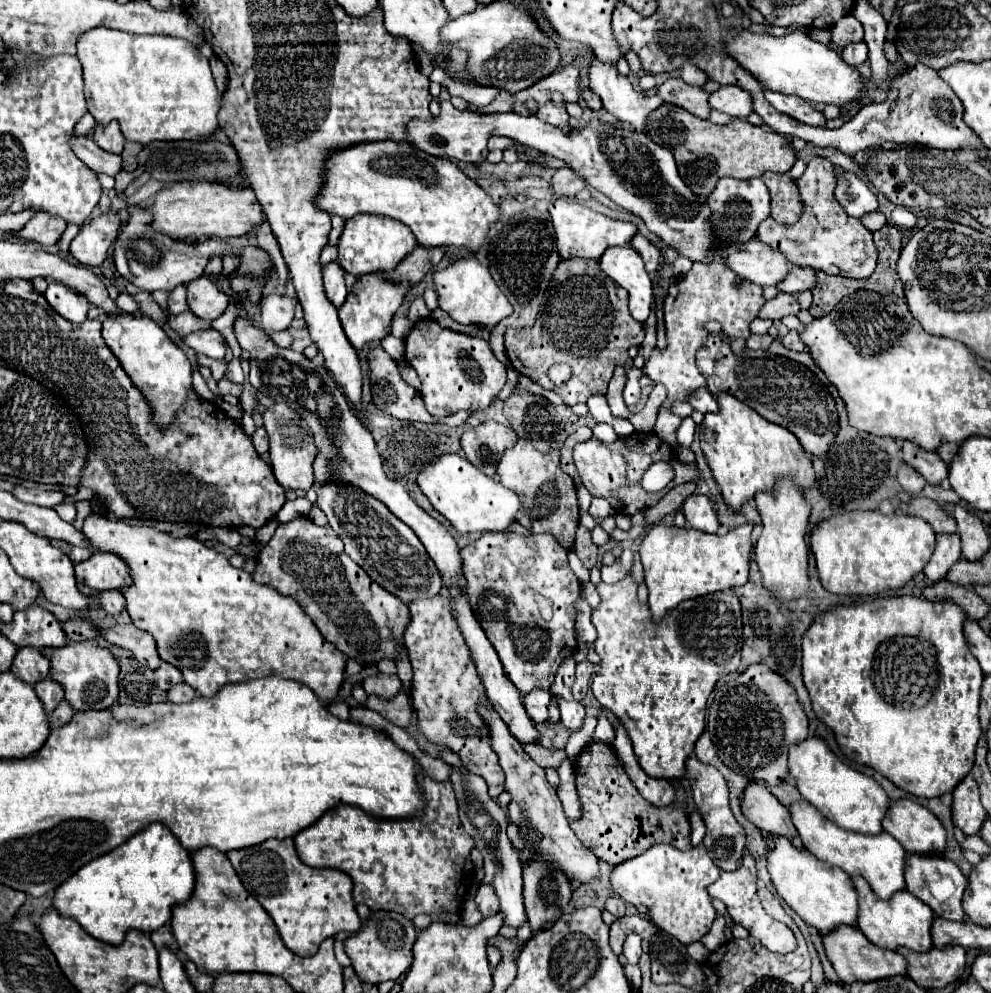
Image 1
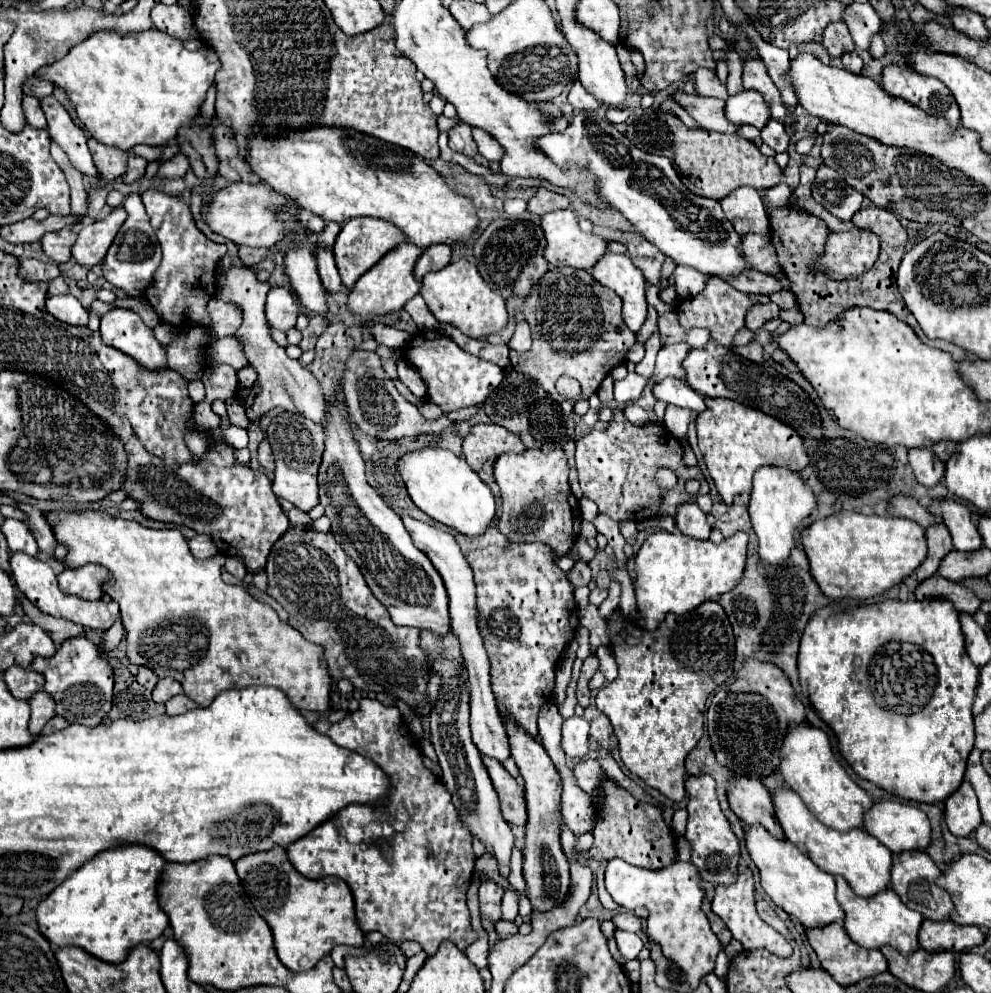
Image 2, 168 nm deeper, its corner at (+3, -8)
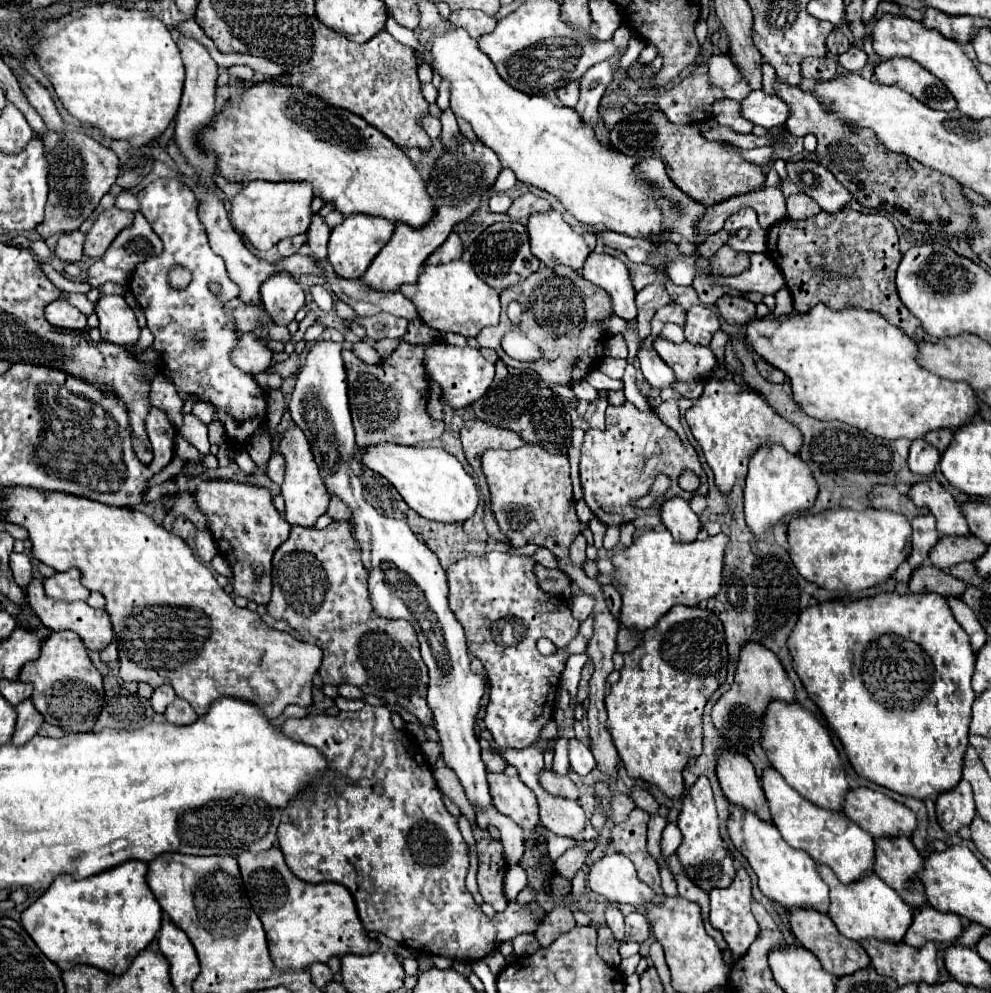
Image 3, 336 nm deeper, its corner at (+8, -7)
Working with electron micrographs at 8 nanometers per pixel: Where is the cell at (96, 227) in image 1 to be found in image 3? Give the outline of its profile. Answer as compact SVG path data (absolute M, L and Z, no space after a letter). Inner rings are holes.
M118 207L104 209L86 235L84 253L94 259L102 257L104 251L110 247L110 243L116 239L116 235L132 223L132 217L134 217L132 211L124 211Z

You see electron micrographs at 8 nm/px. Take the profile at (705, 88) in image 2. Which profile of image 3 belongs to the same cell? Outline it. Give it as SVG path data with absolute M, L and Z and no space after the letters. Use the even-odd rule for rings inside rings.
M712 55L708 59L708 69L712 85L724 89L728 99L744 101L744 97L748 97L748 93L752 91L744 77L740 77L740 71L732 65L728 55Z

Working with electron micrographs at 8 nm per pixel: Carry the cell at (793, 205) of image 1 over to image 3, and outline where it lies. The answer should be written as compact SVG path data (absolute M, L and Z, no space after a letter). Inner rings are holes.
M850 207L840 209L840 213L826 213L820 211L816 217L794 221L784 219L768 229L768 243L766 243L766 255L776 263L776 267L782 271L786 285L794 299L794 309L798 313L806 313L818 303L824 303L830 309L848 309L848 307L860 307L880 313L888 323L900 327L906 335L924 333L920 319L914 317L904 303L900 301L894 285L896 267L902 259L898 251L898 233L888 217L878 213L858 213Z

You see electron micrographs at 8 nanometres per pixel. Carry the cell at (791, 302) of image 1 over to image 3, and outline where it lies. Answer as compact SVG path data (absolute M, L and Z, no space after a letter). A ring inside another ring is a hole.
M724 295L714 303L714 307L722 315L722 319L730 325L744 325L750 319L754 319L754 315L756 315L756 305L746 301L744 297Z

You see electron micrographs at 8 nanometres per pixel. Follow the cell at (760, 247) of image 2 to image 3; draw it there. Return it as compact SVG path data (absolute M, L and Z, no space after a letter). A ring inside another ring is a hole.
M724 245L718 249L718 253L712 257L712 273L710 275L740 275L750 267L748 253L738 253L730 245Z

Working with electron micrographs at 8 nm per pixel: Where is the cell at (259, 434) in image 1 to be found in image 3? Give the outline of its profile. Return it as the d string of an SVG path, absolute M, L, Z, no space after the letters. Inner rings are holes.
M272 453L270 461L268 461L268 477L270 477L274 483L282 485L282 483L284 483L284 469L286 469L284 455L280 455L280 453Z

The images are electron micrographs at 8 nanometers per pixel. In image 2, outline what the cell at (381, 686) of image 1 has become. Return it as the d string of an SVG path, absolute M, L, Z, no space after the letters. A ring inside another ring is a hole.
M363 698L359 710L347 714L341 722L331 724L321 720L315 730L333 738L343 748L355 750L361 756L377 762L391 776L391 794L381 806L351 804L339 810L333 818L311 830L287 848L287 858L305 878L319 880L325 876L337 876L345 880L355 898L355 914L363 932L377 930L393 942L417 940L427 954L435 954L439 942L449 940L459 950L465 950L477 936L471 930L471 918L465 904L465 894L471 884L475 854L471 848L473 836L461 826L457 810L451 802L451 794L443 782L423 766L419 744L411 736L409 728L401 720L397 706L385 706L379 700Z

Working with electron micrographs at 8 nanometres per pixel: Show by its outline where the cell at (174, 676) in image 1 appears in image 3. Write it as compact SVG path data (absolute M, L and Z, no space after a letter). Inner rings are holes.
M162 685L158 689L154 689L154 695L150 697L150 703L152 703L152 709L156 713L164 713L166 707L176 699L176 693L170 685Z

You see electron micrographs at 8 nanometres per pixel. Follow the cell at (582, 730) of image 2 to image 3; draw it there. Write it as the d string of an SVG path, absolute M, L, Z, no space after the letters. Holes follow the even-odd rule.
M578 739L570 741L570 765L578 775L588 775L592 769L596 769L594 755Z

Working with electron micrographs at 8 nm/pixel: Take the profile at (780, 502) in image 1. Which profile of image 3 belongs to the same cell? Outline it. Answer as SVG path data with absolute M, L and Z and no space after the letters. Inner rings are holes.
M768 443L762 445L750 459L746 487L744 487L744 513L746 523L752 529L752 533L762 539L766 529L772 527L772 523L780 521L784 515L804 511L806 507L812 507L816 501L818 489L812 473L808 473L808 465L800 461L798 455L788 453L782 445Z

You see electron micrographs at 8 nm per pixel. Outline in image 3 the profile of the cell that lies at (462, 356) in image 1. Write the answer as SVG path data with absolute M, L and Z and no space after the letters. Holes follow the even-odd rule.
M448 343L430 345L430 347L426 347L424 365L426 365L428 375L444 389L444 399L454 409L468 407L472 401L480 399L494 381L494 365L488 363L480 355L478 349L472 349L468 345L466 347L456 347L456 345L448 345Z

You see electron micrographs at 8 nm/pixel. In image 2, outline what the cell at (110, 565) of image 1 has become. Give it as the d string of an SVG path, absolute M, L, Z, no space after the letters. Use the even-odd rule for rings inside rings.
M85 564L81 568L65 568L59 574L59 588L83 600L99 600L105 594L103 584L107 580L111 580L109 570L99 564Z

